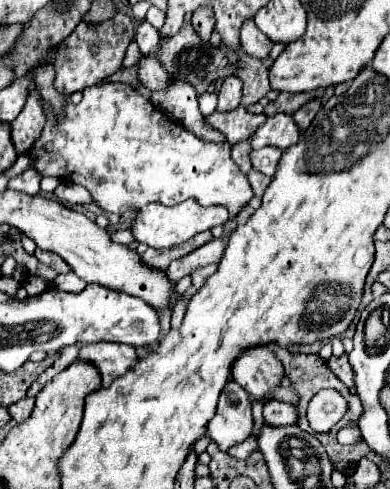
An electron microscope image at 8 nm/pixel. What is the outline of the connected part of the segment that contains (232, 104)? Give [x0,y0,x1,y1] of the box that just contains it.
[218,77,242,111]

